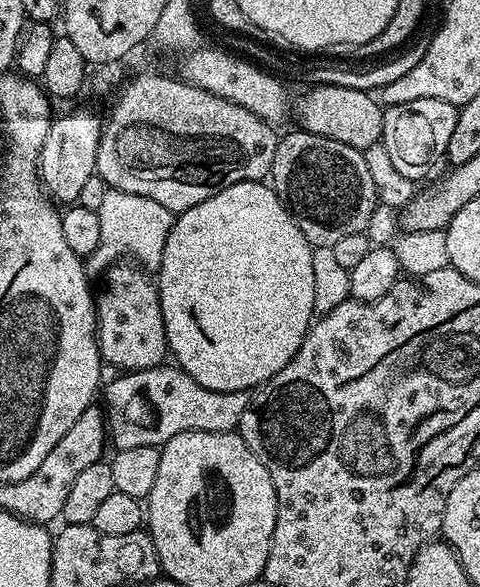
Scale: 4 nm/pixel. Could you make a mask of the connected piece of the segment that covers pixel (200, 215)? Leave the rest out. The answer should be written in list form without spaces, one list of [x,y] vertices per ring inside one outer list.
[[[262,180],[232,184],[177,215],[164,244],[156,285],[173,361],[196,384],[216,392],[250,392],[276,376],[296,356],[315,317],[312,247],[273,185]]]

